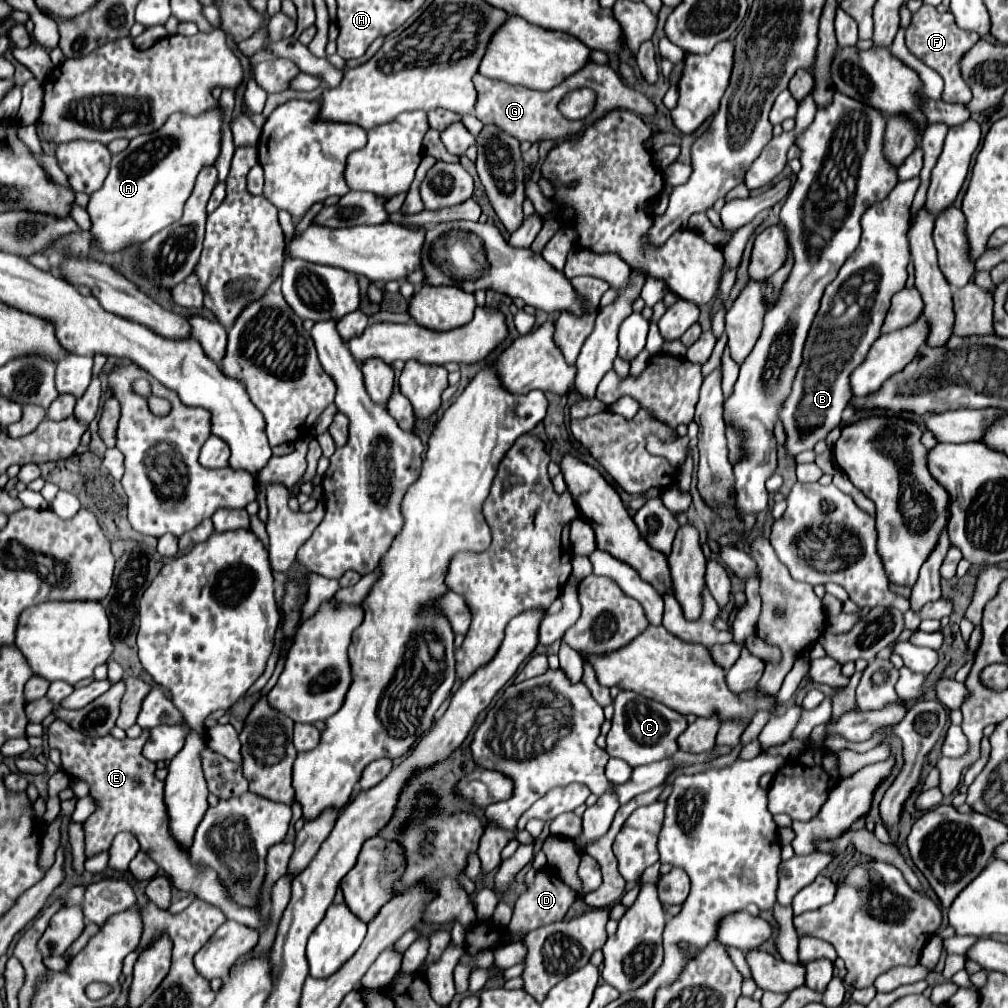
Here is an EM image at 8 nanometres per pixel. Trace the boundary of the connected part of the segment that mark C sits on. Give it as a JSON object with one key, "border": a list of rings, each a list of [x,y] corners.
{"border":[[[619,692],[613,700],[615,714],[611,720],[611,730],[607,734],[607,754],[625,760],[629,766],[637,768],[643,764],[659,762],[671,758],[677,750],[677,738],[687,730],[687,718],[655,700],[641,698],[633,692]]]}

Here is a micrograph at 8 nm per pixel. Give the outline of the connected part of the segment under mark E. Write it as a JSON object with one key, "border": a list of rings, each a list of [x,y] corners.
{"border":[[[55,720],[47,728],[47,740],[49,748],[57,748],[61,752],[61,768],[65,774],[71,774],[73,778],[79,778],[89,784],[89,796],[97,802],[97,810],[83,822],[85,830],[85,858],[91,858],[103,850],[109,848],[115,834],[119,832],[131,832],[137,842],[141,844],[141,850],[171,878],[171,882],[179,890],[193,892],[197,898],[205,902],[213,902],[213,906],[221,906],[225,910],[225,916],[229,920],[237,920],[253,930],[263,926],[267,922],[267,912],[257,910],[245,910],[243,906],[237,906],[235,902],[229,902],[225,888],[217,878],[211,874],[211,870],[197,870],[189,862],[189,854],[183,852],[177,842],[173,842],[169,834],[169,818],[163,804],[163,782],[155,778],[155,764],[149,762],[141,750],[145,742],[149,740],[149,730],[143,730],[139,738],[131,740],[117,740],[111,734],[89,738],[81,734],[79,730],[71,728],[63,720]]]}

